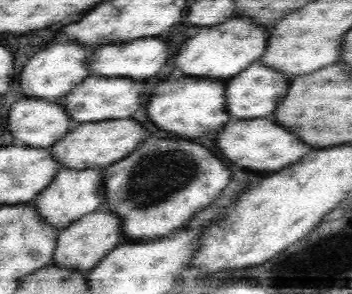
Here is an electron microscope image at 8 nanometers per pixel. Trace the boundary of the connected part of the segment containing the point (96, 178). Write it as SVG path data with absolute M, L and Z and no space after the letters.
M65 167L58 170L53 182L38 194L33 205L48 224L61 230L86 214L102 210L105 205L103 192L103 173L100 168L79 170Z

